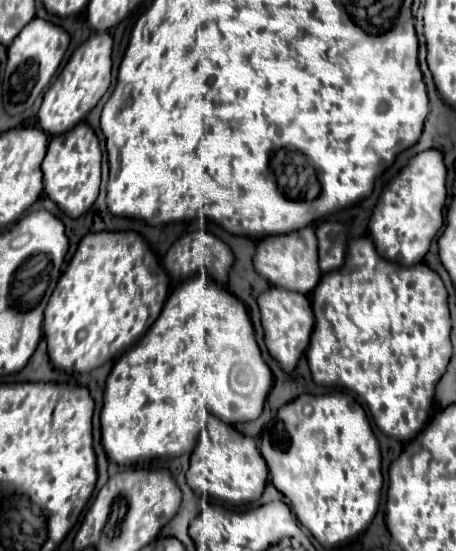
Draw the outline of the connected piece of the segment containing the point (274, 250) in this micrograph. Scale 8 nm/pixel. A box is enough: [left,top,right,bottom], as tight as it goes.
[253,227,319,293]

